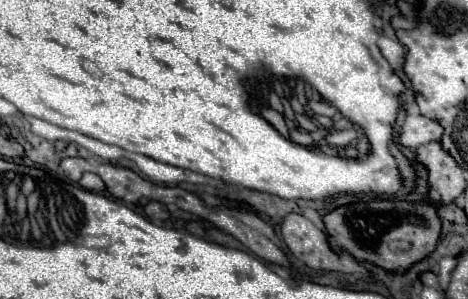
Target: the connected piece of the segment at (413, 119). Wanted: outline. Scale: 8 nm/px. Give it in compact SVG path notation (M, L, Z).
M408 115L400 127L398 143L402 147L416 149L418 145L438 141L440 137L442 137L442 127L436 121L426 119L422 115Z

